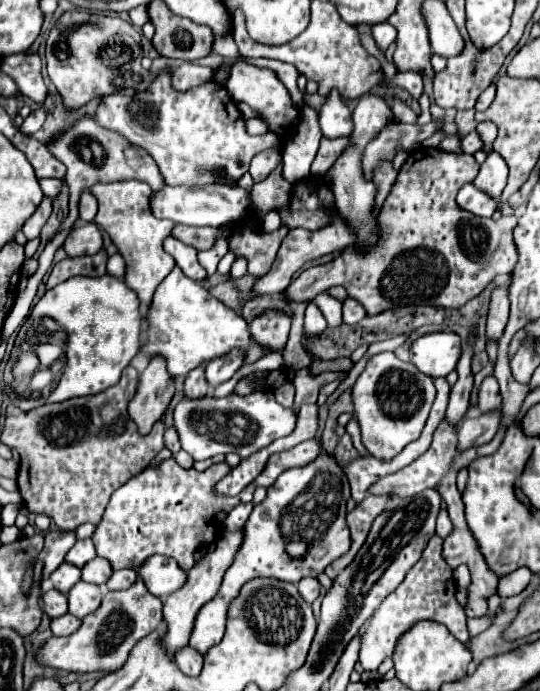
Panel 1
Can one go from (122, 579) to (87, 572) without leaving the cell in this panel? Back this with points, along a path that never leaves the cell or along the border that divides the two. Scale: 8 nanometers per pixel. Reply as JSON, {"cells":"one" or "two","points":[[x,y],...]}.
{"cells":"two","points":[[108,591],[106,583],[110,580],[110,577],[114,574],[115,570]]}

